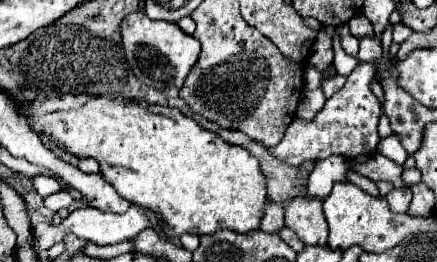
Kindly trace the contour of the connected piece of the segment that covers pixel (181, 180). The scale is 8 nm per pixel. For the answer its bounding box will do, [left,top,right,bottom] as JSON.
[17,89,267,237]

